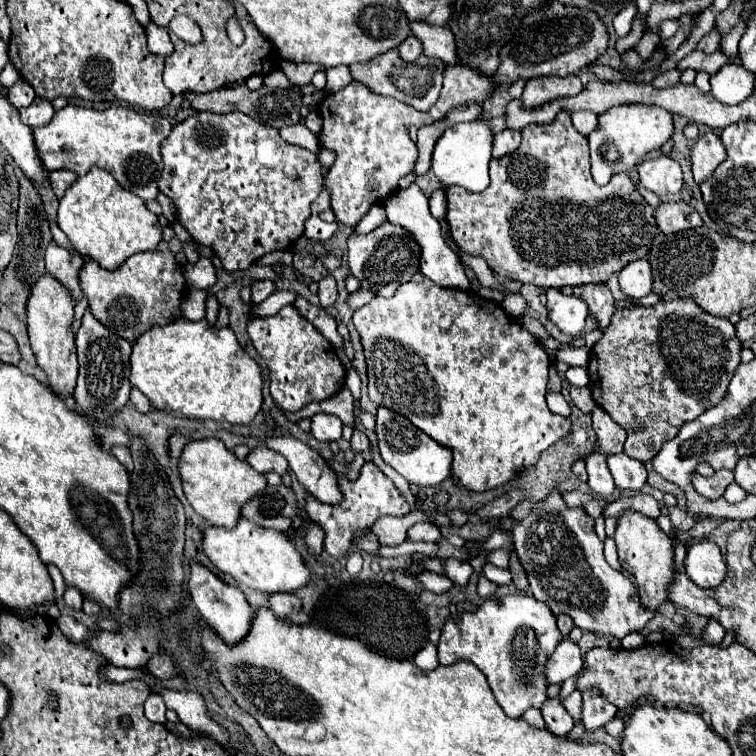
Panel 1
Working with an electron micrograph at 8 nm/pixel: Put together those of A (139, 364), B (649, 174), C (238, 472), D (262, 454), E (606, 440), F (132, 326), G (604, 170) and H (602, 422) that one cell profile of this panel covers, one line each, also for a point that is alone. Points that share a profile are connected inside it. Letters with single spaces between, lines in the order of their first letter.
A
B
C
D
E H
F
G

